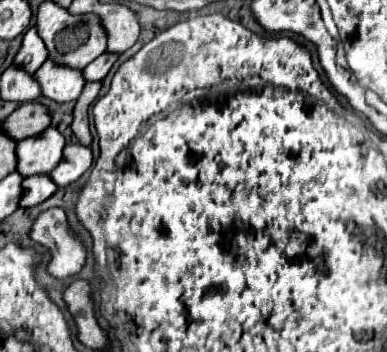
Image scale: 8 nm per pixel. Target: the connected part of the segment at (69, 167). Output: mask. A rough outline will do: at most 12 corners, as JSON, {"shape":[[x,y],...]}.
{"shape":[[64,148],[50,178],[58,188],[76,182],[92,166],[92,150]]}

